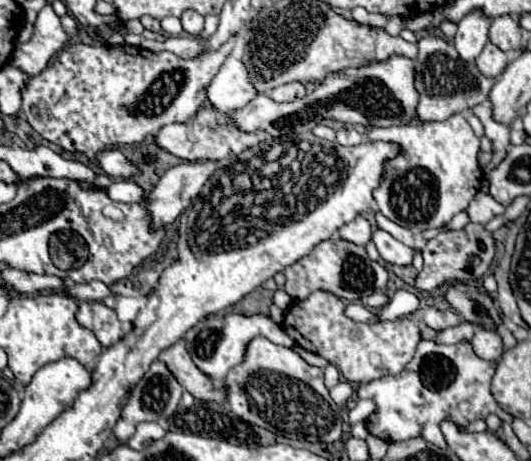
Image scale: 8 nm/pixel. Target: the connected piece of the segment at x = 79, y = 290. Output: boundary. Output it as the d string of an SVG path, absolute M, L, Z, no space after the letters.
M90 281L90 283L82 283L82 285L70 283L70 285L64 285L62 291L80 301L84 301L84 299L86 301L102 301L106 297L112 297L112 291L102 281Z

